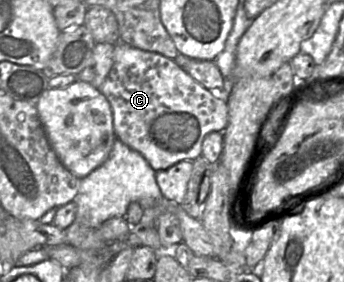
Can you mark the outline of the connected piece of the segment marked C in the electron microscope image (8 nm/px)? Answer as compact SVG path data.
M121 42L115 44L112 68L97 89L110 104L116 138L140 153L154 171L165 170L183 160L195 160L201 155L204 137L212 131L223 132L228 123L226 100L215 97L174 59Z

